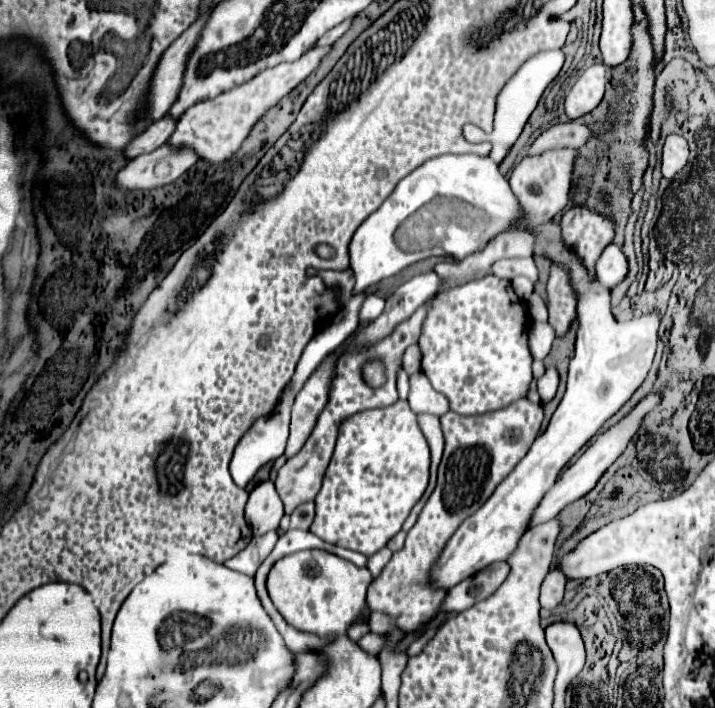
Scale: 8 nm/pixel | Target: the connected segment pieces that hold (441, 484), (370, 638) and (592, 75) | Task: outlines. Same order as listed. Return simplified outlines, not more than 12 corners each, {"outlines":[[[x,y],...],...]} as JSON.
{"outlines":[[[542,405],[440,417],[436,489],[380,577],[372,611],[414,631],[460,523],[538,437]],[[366,633],[358,647],[378,657],[386,645],[386,635]],[[588,67],[566,95],[566,115],[578,119],[602,101],[606,69]]]}

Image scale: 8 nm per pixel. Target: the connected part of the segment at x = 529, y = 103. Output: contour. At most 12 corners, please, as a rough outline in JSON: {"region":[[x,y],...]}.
{"region":[[530,57],[496,103],[490,157],[502,163],[564,63]]}

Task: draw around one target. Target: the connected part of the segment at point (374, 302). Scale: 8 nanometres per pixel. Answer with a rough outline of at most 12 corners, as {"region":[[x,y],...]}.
{"region":[[374,293],[366,297],[360,319],[374,321],[384,311],[384,299]]}

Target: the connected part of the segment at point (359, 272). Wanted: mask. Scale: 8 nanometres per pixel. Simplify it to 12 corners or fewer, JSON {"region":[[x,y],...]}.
{"region":[[434,157],[350,241],[354,293],[522,221],[490,157]]}

